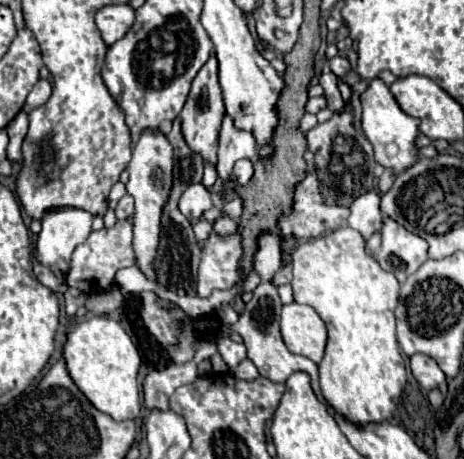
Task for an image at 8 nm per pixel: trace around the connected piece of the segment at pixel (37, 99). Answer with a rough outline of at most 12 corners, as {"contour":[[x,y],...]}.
{"contour":[[46,79],[32,87],[24,111],[44,105],[52,93]]}

